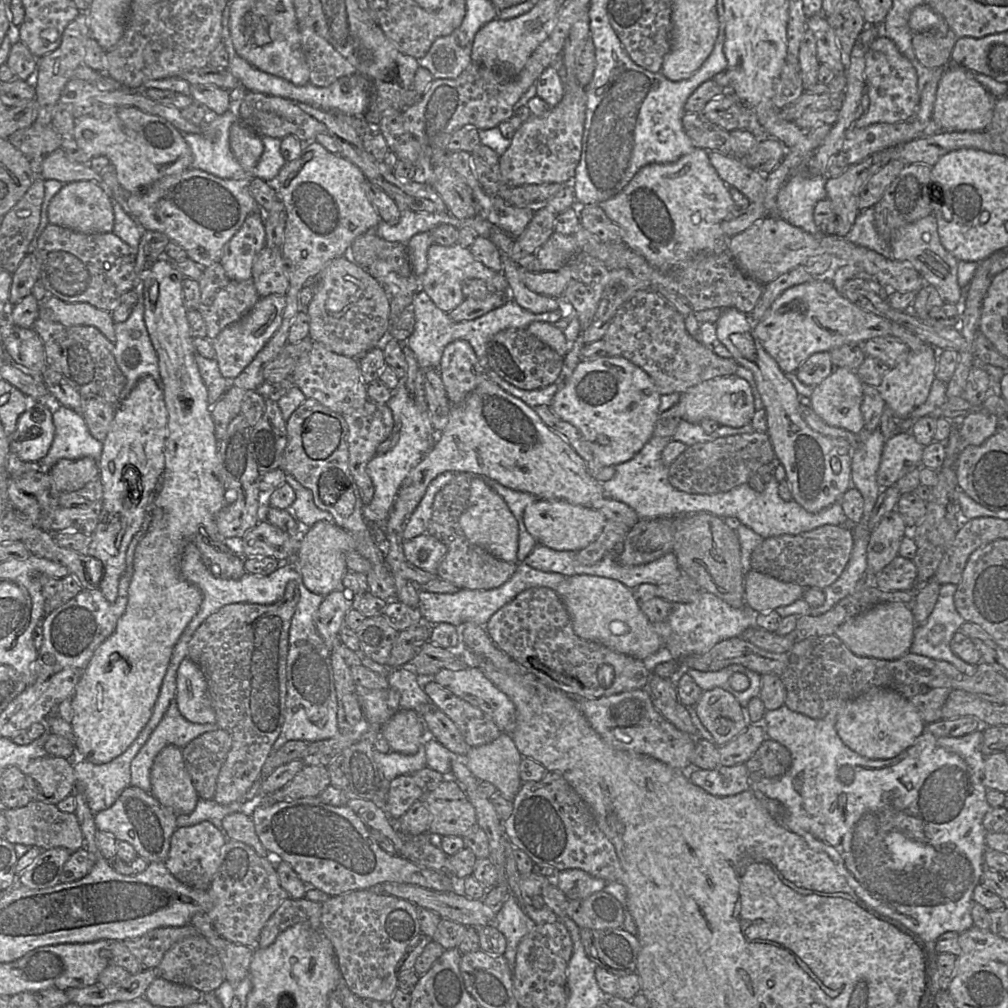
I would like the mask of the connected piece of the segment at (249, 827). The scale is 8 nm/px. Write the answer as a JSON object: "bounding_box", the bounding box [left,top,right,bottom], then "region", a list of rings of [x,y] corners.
{"bounding_box":[222,812,269,856],"region":[[[243,812],[231,813],[223,818],[222,826],[227,840],[242,842],[253,848],[259,856],[268,856],[269,852],[259,840],[251,817]]]}

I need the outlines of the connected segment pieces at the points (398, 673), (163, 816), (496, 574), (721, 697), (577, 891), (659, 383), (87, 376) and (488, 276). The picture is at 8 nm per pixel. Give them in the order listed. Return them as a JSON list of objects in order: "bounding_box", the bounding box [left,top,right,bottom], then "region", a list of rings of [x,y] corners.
[{"bounding_box":[387,668,432,716],"region":[[[397,668],[392,669],[387,676],[391,688],[400,693],[400,709],[411,709],[418,712],[421,716],[424,707],[432,700],[419,686],[417,674],[409,669]]]},{"bounding_box":[94,785,177,863],"region":[[[131,785],[110,808],[94,814],[94,823],[98,831],[132,845],[137,855],[148,863],[164,863],[169,853],[171,836],[177,828],[177,815],[162,806],[151,793]]]},{"bounding_box":[426,473,518,590],"region":[[[456,473],[450,483],[435,496],[432,516],[426,533],[434,536],[448,547],[448,552],[438,566],[437,576],[459,589],[490,590],[500,587],[516,572],[518,563],[503,561],[485,549],[471,543],[460,526],[460,516],[465,511],[471,491],[473,475]]]},{"bounding_box":[694,688,750,746],"region":[[[722,688],[703,691],[694,708],[717,746],[729,743],[750,725],[747,708],[742,708],[738,700]]]},{"bounding_box":[552,869,608,900],"region":[[[580,869],[560,871],[552,882],[556,884],[569,900],[587,898],[595,892],[603,891],[608,884],[605,880],[593,877]]]},{"bounding_box":[601,291,738,395],"region":[[[637,291],[617,310],[601,339],[609,357],[623,357],[643,369],[660,395],[683,393],[715,377],[736,375],[738,363],[709,350],[686,330],[683,316],[655,291]]]},{"bounding_box":[32,317,126,407],"region":[[[38,317],[32,329],[43,342],[47,366],[59,372],[84,399],[103,398],[115,407],[120,403],[119,395],[126,384],[126,378],[115,361],[114,343],[110,342],[97,328],[82,325],[64,326]]]},{"bounding_box":[419,243,509,313],"region":[[[433,243],[428,249],[427,269],[419,280],[421,290],[429,295],[439,309],[449,313],[465,300],[463,283],[472,278],[485,281],[493,292],[509,292],[508,282],[503,272],[489,269],[473,256],[470,248],[460,244],[442,246]]]}]

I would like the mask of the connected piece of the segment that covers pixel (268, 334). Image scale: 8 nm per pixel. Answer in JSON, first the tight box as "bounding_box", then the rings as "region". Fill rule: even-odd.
{"bounding_box":[211,294,285,378],"region":[[[270,294],[262,297],[246,315],[225,327],[211,340],[220,372],[225,378],[236,378],[272,338],[281,325],[285,306],[285,295]]]}

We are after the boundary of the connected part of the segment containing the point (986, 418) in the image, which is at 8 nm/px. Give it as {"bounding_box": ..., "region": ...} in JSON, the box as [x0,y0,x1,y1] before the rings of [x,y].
{"bounding_box":[954,412,998,446],"region":[[[978,412],[969,414],[959,423],[954,424],[962,439],[963,446],[979,446],[991,437],[997,427],[998,417],[989,412]]]}

